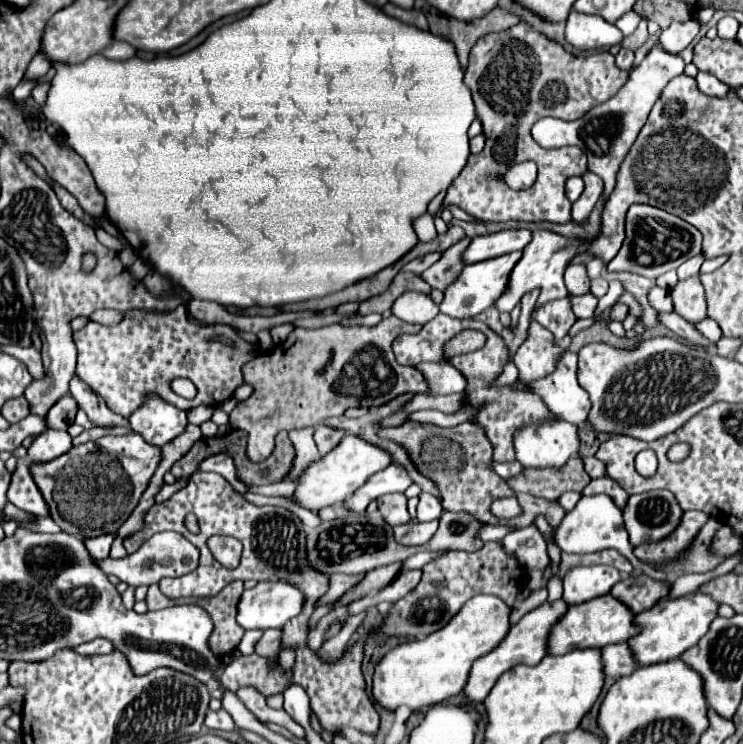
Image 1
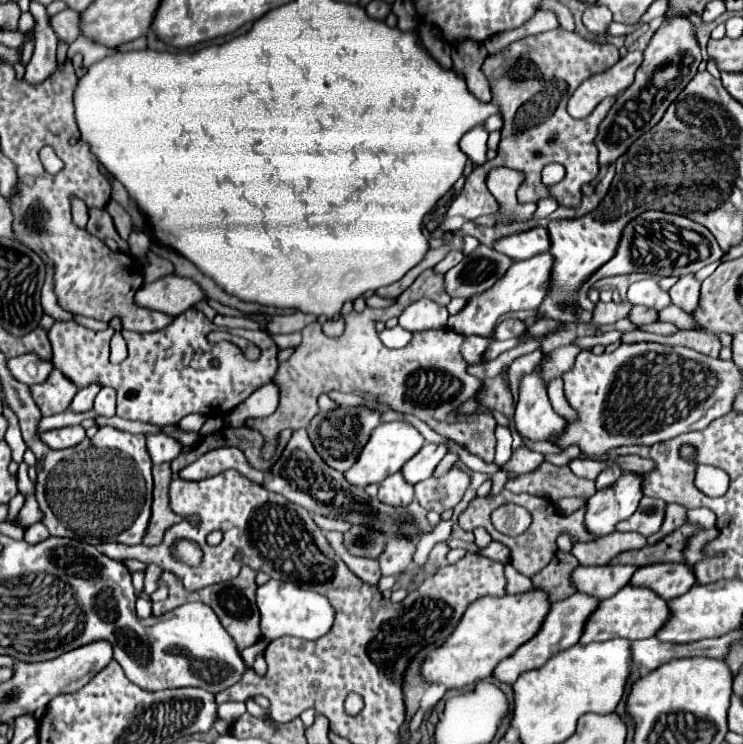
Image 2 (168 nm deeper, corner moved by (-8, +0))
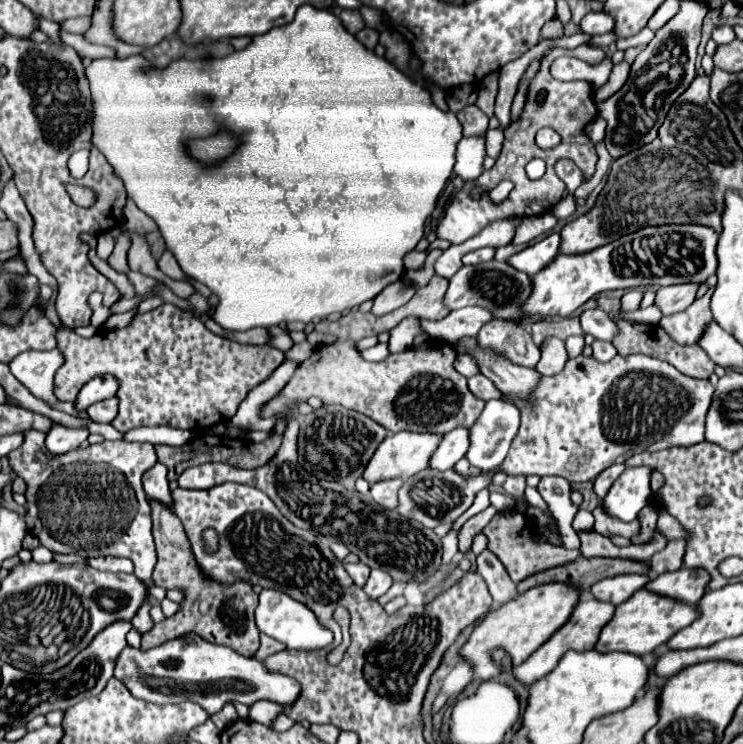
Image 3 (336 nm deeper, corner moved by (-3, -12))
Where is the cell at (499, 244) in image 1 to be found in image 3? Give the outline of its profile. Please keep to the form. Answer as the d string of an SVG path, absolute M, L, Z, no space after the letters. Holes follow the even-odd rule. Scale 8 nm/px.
M551 232L541 242L533 244L533 246L527 246L525 250L513 254L507 262L513 268L517 268L521 272L527 272L529 276L533 276L539 270L543 270L559 254L559 242L561 242L559 234L557 232Z

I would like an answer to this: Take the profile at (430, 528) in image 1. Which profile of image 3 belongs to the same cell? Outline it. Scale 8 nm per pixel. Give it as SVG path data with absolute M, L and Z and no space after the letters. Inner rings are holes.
M375 568L375 570L371 570L371 576L369 576L369 580L367 580L363 590L369 592L371 598L377 600L379 596L383 596L391 588L391 584L393 584L393 578L385 570Z

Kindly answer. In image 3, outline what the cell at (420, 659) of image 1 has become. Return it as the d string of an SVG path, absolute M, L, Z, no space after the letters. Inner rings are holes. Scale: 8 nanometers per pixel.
M543 584L537 588L527 590L525 594L519 594L515 600L503 604L499 610L489 612L485 618L481 618L475 626L471 636L461 648L461 658L473 666L473 680L485 682L497 678L497 668L493 668L491 652L497 648L503 648L511 654L513 666L523 664L541 644L549 640L549 636L561 628L567 618L571 616L575 604L579 602L579 592L571 588L569 584Z

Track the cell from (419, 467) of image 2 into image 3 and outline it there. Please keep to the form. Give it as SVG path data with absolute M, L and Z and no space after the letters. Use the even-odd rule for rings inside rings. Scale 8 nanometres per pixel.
M455 428L449 434L443 436L437 452L433 452L433 460L429 460L429 468L437 470L449 470L457 460L465 456L469 448L469 430L467 428Z

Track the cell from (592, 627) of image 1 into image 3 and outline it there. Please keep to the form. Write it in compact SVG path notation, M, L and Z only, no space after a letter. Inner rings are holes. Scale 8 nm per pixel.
M637 590L629 600L619 604L615 608L613 618L603 626L599 640L595 644L597 652L613 652L613 650L623 650L629 654L645 656L665 644L675 632L685 628L697 618L697 612L689 604L681 604L677 600L667 600L663 596L657 596L649 590Z

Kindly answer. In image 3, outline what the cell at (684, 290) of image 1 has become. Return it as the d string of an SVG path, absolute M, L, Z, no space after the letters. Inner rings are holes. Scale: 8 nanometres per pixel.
M679 284L679 286L667 286L657 290L655 306L663 312L663 316L679 314L687 306L693 304L697 292L697 284Z

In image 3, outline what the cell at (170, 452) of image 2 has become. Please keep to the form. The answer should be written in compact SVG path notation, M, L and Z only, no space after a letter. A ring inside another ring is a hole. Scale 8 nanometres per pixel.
M155 464L145 472L143 476L143 488L149 498L155 498L167 506L171 506L171 492L169 492L169 482L167 482L167 468L163 464Z

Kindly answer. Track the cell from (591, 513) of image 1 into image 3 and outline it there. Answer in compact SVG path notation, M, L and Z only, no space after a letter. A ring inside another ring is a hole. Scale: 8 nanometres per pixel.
M625 468L625 472L613 482L609 494L603 498L601 506L605 514L611 518L619 518L623 522L631 522L637 518L639 510L651 504L651 488L649 488L651 468Z

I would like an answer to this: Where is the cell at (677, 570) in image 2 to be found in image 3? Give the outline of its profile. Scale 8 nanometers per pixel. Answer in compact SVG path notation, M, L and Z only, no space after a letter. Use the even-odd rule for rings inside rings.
M679 568L675 572L665 572L661 576L655 576L645 584L645 588L665 598L673 598L685 604L697 604L697 600L701 600L701 596L705 594L707 582L709 574L705 570Z

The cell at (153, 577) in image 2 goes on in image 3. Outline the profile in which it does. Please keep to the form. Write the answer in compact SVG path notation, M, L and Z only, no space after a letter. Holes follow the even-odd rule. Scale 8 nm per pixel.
M29 430L23 434L23 444L11 456L11 470L17 472L26 483L27 528L55 554L81 554L89 556L121 556L135 564L135 576L139 580L151 582L151 574L157 562L155 544L151 536L151 508L145 496L141 476L157 462L153 444L147 442L125 442L125 440L103 440L101 444L91 444L87 448L75 448L63 456L51 456L45 448L45 434Z

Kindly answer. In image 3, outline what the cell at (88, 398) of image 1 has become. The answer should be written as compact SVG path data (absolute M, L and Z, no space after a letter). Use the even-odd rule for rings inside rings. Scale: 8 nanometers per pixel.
M109 398L109 400L101 400L97 404L91 404L87 408L87 414L95 422L111 422L117 414L117 398Z

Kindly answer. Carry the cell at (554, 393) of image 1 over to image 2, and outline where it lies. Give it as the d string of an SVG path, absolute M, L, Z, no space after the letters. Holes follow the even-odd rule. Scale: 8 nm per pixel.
M570 344L570 346L560 346L556 350L550 352L550 360L546 362L546 368L542 368L542 376L546 376L546 382L550 378L556 378L560 376L562 372L570 370L570 366L574 364L574 358L576 354L580 352L580 348L576 344Z

